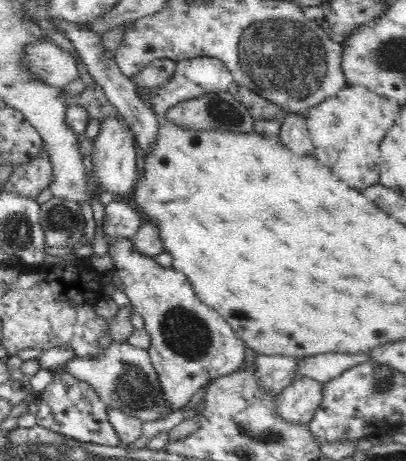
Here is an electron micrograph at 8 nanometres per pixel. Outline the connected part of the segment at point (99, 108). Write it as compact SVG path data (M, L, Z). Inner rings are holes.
M97 82L93 87L87 85L81 93L70 93L67 90L61 90L59 98L61 98L65 107L71 107L71 105L83 107L87 111L89 119L97 121L109 118L122 119L117 107L109 102L106 97L105 89Z

